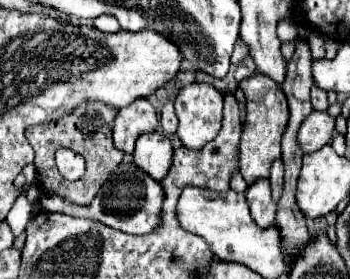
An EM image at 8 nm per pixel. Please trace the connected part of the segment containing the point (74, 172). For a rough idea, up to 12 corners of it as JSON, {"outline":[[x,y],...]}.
{"outline":[[56,150],[56,166],[66,180],[84,174],[84,160],[74,150]]}

